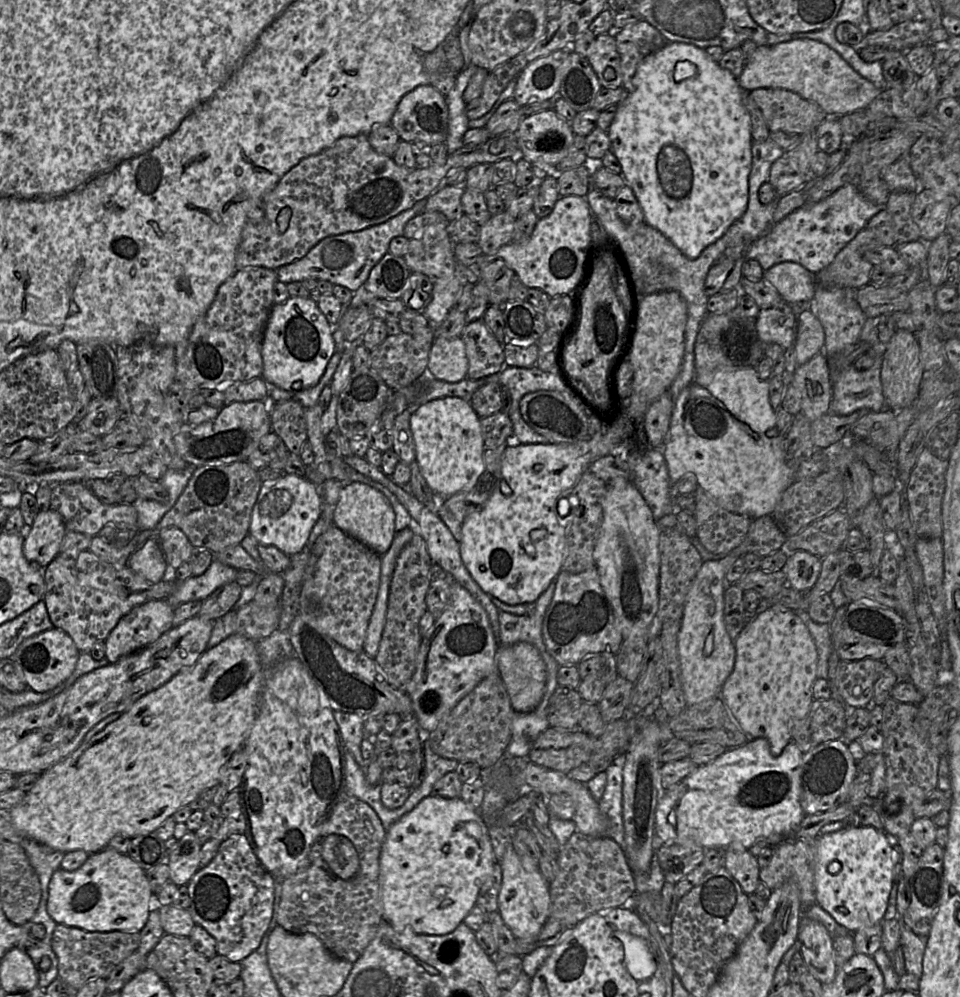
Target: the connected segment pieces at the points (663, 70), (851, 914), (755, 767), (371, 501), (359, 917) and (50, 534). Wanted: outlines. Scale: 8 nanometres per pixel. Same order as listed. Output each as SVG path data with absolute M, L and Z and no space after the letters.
M669 42L665 47L645 58L633 78L634 90L617 104L615 117L607 130L612 153L618 158L621 175L633 190L642 209L645 222L665 235L685 256L696 259L710 244L721 238L727 229L746 211L749 199L749 174L752 166L751 121L746 108L747 90L741 88L737 78L720 67L704 49L683 42Z
M858 826L845 828L827 833L824 835L818 835L815 839L815 865L814 865L814 883L815 883L815 895L816 895L816 904L822 907L826 912L828 912L835 921L842 927L849 930L851 933L864 928L875 925L877 923L882 923L884 914L886 912L889 900L889 894L893 884L894 878L894 867L897 862L900 861L900 852L898 848L894 845L891 838L898 837L889 837L884 831L875 829L869 826Z
M749 738L749 740L741 746L727 748L720 756L708 764L698 766L692 773L683 780L676 783L669 789L666 789L662 797L659 799L656 807L655 818L655 834L659 838L660 846L664 842L677 843L696 843L704 848L724 849L733 842L740 843L748 849L760 837L782 836L787 838L792 835L800 825L805 813L800 803L801 794L801 773L802 773L802 757L803 752L798 748L794 740L791 740L778 756L771 754L770 745L765 738Z
M361 482L344 483L335 505L334 524L379 555L390 547L395 536L395 514L388 499L376 488Z
M340 782L329 818L298 871L282 881L277 925L293 934L316 936L335 957L355 963L374 938L383 918L380 893L380 856L386 830L367 803L349 794Z
M55 510L40 511L31 528L25 531L23 554L41 570L60 554L66 527L62 516Z

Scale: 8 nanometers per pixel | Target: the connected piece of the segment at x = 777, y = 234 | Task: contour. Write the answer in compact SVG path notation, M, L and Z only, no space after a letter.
M847 183L826 199L816 204L803 205L774 224L765 235L749 246L746 260L757 260L764 271L778 263L791 261L816 274L834 260L875 214L884 209L885 204L873 203L855 184Z

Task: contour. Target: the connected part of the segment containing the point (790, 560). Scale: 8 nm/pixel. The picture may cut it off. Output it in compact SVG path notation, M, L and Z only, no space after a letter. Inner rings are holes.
M804 550L789 552L782 568L788 586L799 592L806 592L816 583L822 567L822 559Z

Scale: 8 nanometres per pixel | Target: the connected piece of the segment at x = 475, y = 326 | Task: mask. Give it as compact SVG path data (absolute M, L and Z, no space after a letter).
M482 319L469 322L460 338L465 344L468 359L467 377L487 378L505 366L503 344L490 332Z

